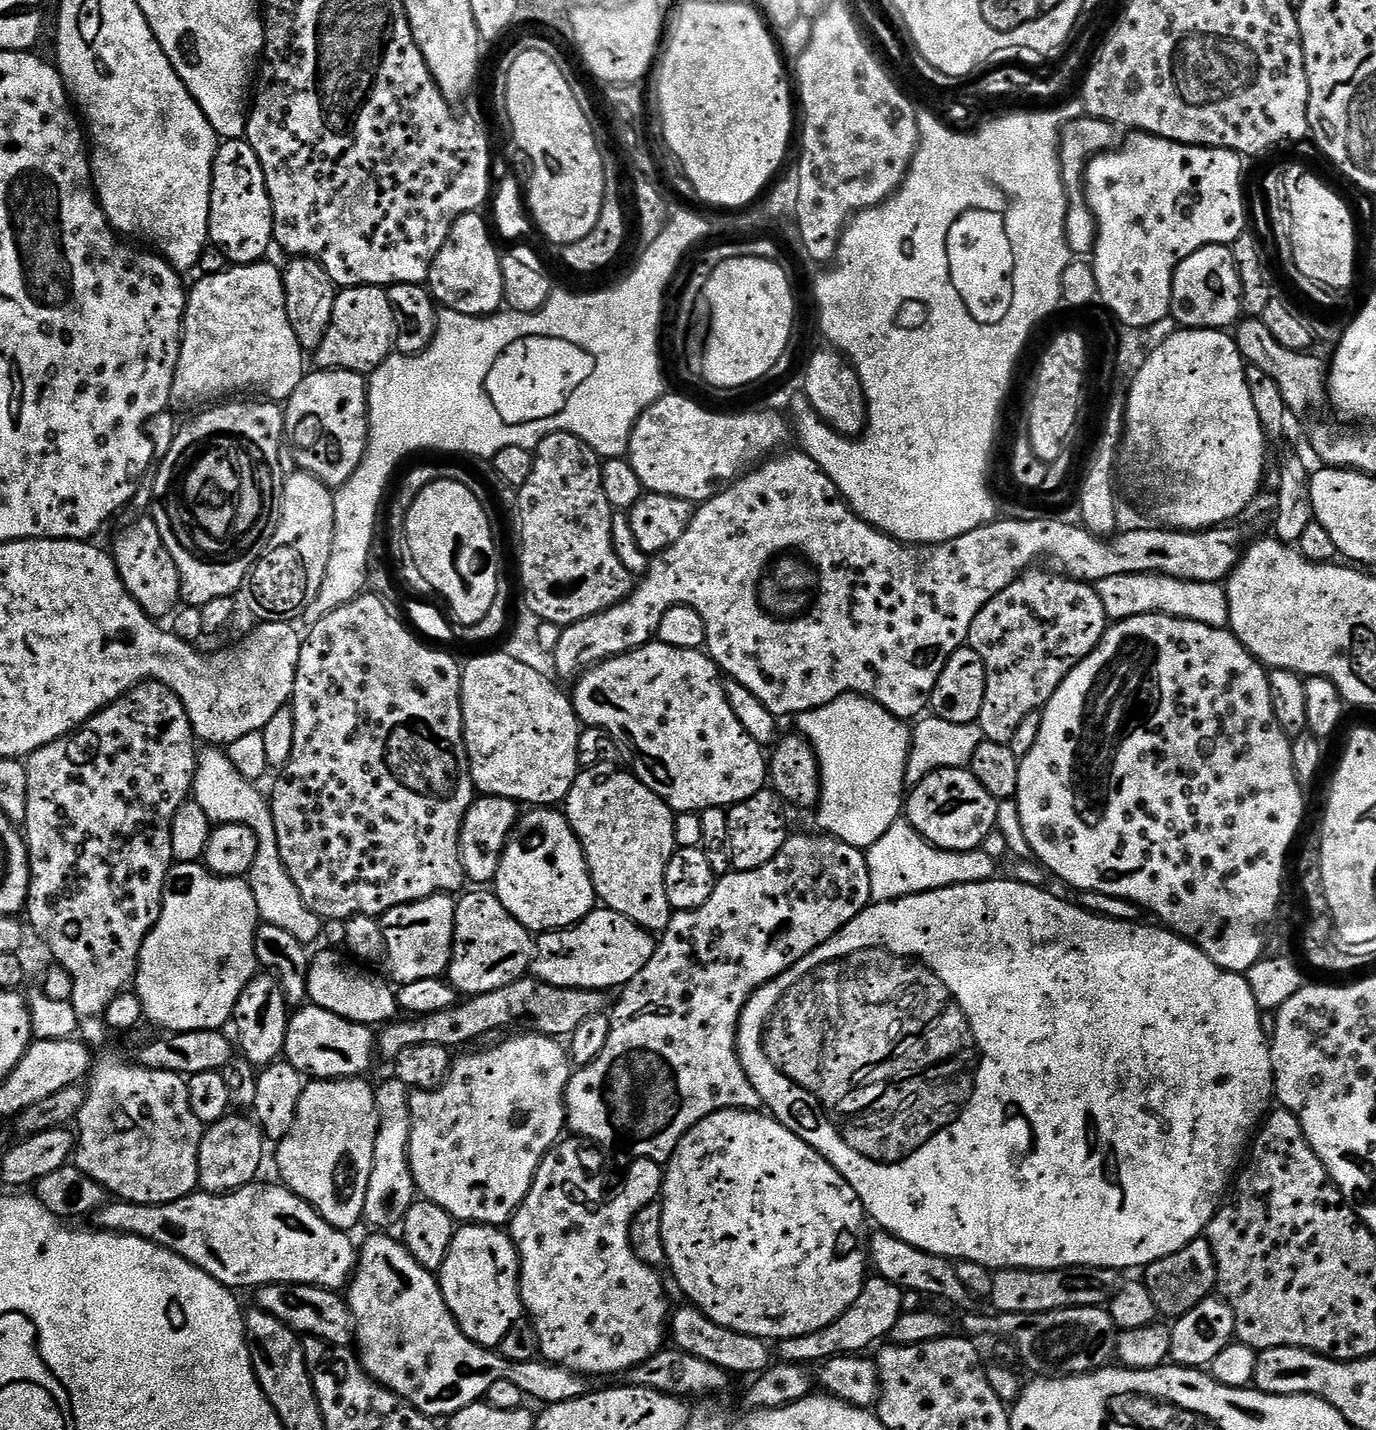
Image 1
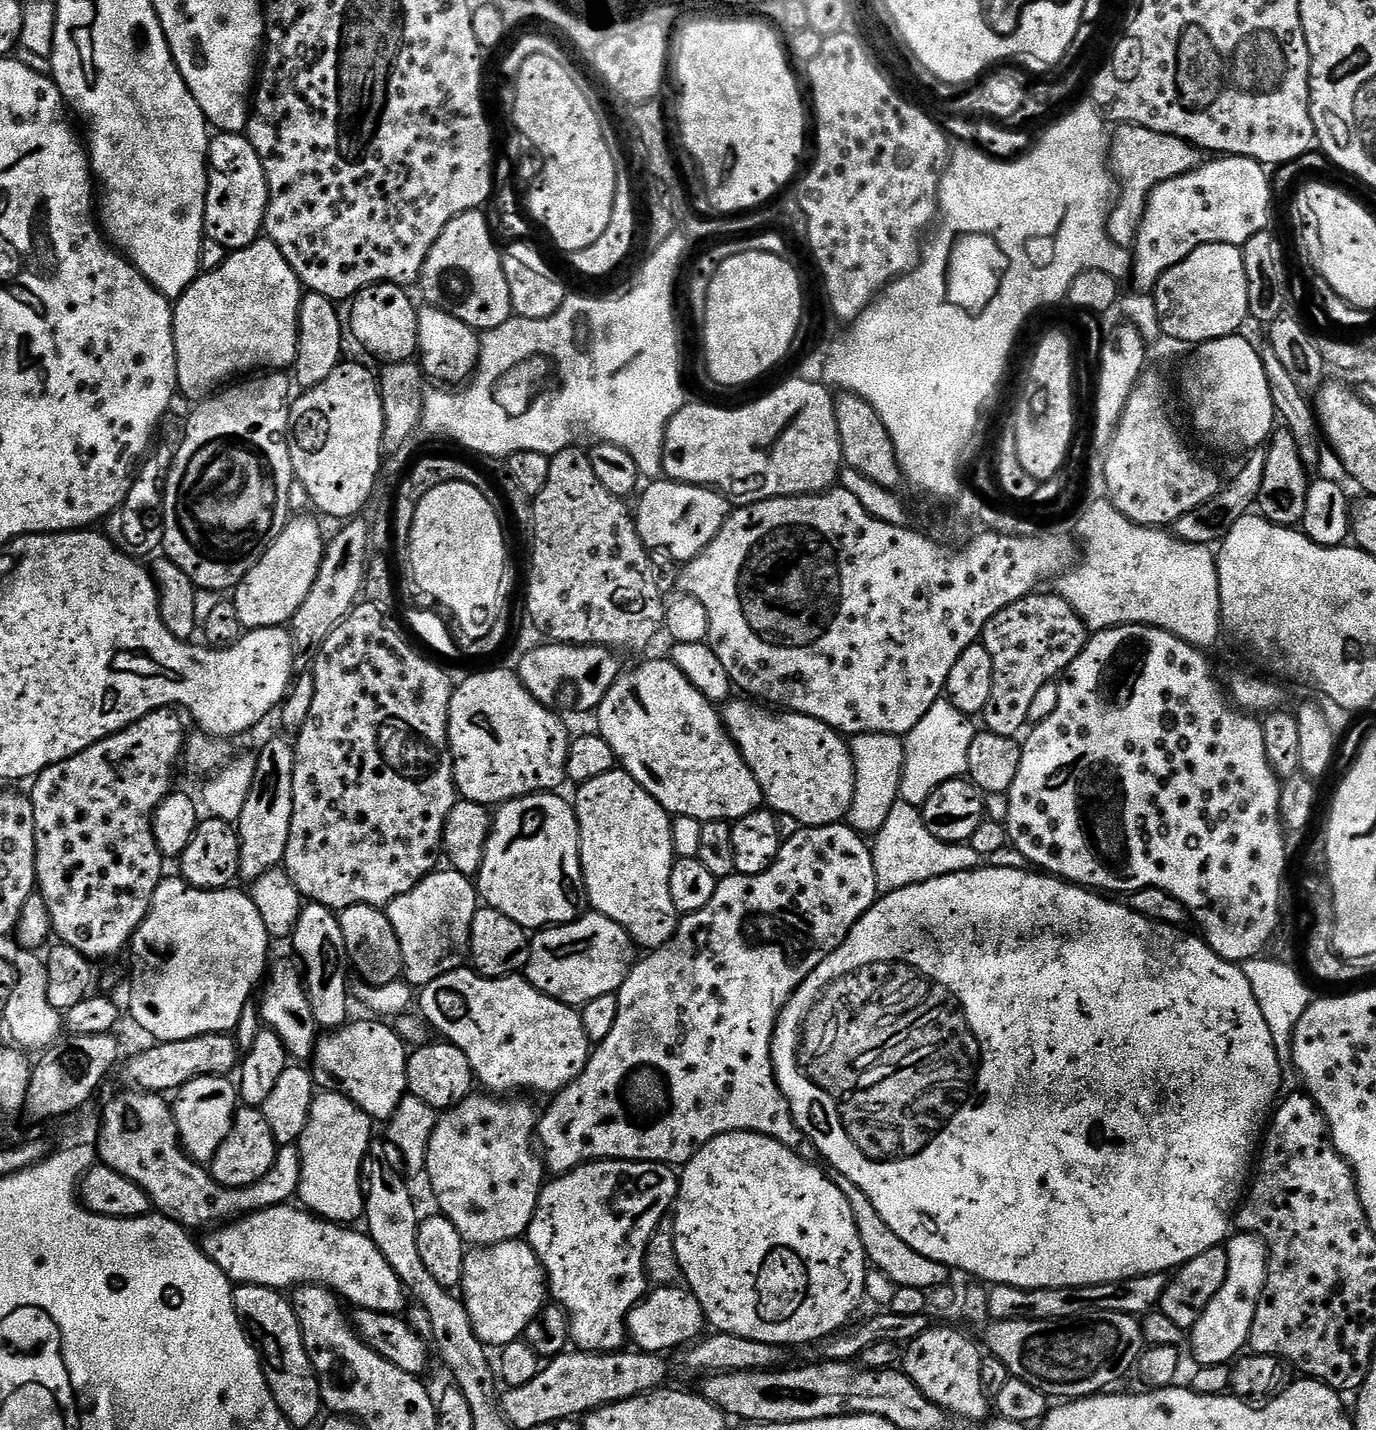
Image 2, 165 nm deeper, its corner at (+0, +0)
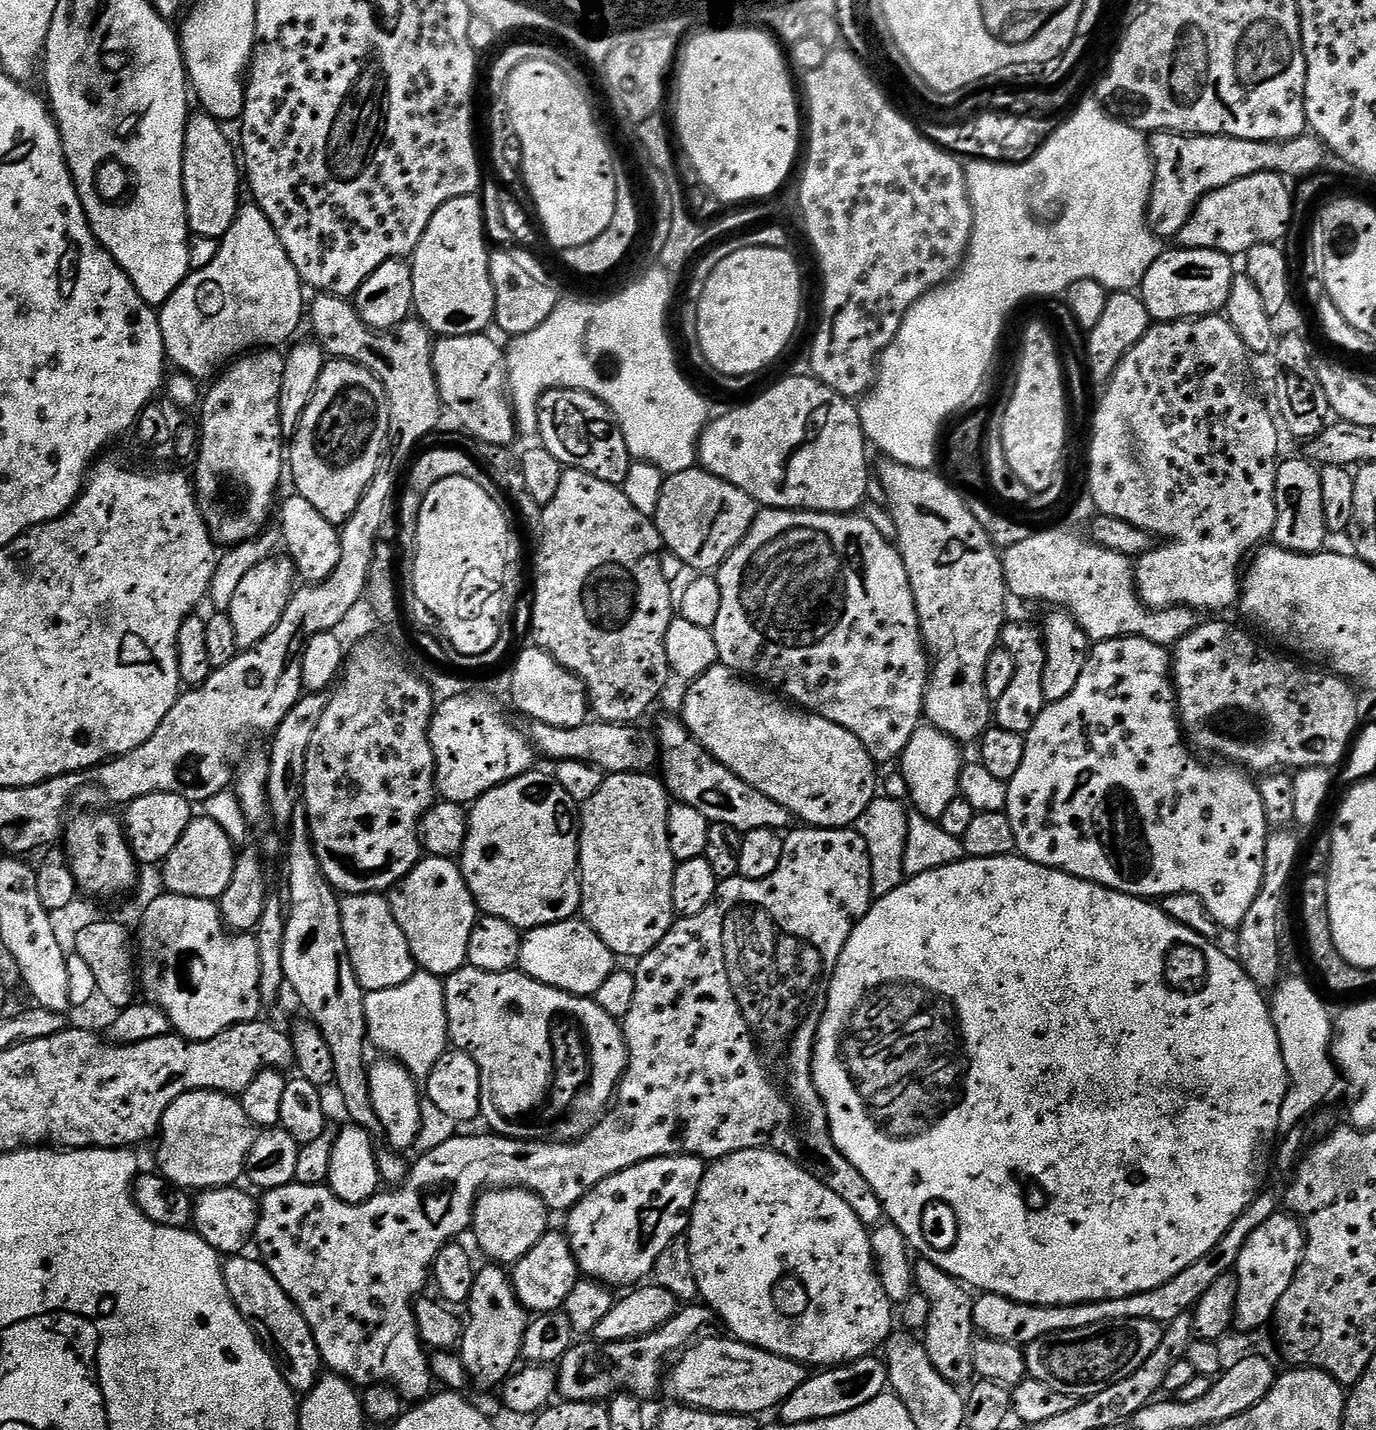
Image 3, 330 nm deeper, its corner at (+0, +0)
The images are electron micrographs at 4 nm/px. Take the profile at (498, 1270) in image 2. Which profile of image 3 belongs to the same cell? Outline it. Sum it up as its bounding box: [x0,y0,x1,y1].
[510,1230,582,1314]

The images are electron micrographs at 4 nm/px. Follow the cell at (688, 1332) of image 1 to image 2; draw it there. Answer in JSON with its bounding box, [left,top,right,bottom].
[626,1286,706,1354]

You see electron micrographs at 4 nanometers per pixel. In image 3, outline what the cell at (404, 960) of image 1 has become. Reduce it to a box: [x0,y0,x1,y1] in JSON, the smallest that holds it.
[390,855,478,978]

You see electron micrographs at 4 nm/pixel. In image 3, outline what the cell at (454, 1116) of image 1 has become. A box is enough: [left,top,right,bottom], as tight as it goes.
[471,1188,550,1266]

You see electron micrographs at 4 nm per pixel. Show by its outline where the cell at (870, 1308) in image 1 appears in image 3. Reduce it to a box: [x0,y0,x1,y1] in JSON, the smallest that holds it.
[558,1302,706,1402]

